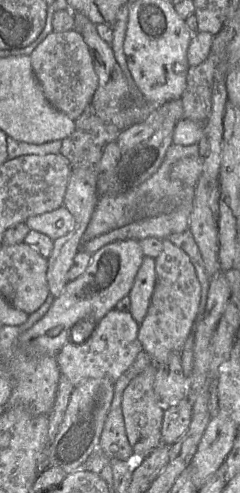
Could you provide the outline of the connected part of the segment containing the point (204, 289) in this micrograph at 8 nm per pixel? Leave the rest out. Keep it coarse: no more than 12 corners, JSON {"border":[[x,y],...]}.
{"border":[[190,230],[164,239],[190,258],[201,285],[199,311],[207,303],[209,279],[200,250]]}

